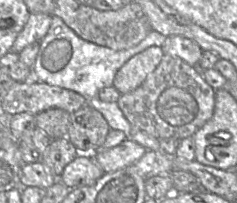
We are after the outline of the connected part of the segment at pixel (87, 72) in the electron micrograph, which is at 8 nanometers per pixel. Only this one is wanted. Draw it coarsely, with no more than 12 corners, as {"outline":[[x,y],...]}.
{"outline":[[61,18],[41,41],[33,79],[72,90],[129,137],[117,103],[97,96],[126,61],[166,36],[113,50],[82,39]]}

